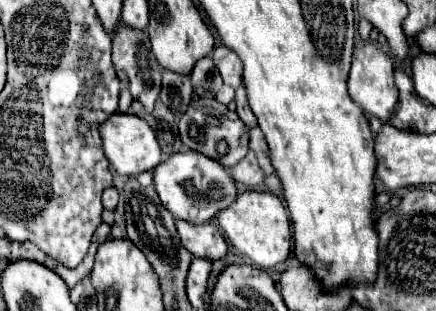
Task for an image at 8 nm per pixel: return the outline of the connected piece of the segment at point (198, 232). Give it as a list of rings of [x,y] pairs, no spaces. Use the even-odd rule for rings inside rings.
[[[176,221],[178,235],[188,251],[192,251],[194,257],[204,257],[210,261],[224,259],[228,255],[226,239],[222,237],[220,229],[214,223],[202,223],[192,225],[188,221]]]

